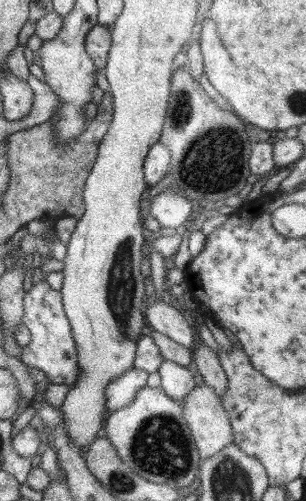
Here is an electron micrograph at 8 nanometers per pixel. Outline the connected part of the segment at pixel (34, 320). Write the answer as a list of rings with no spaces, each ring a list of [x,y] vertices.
[[[45,280],[35,283],[25,292],[23,311],[23,324],[31,332],[31,341],[22,348],[21,361],[27,366],[39,368],[47,376],[48,381],[45,386],[39,386],[44,393],[50,384],[71,386],[79,377],[81,370],[79,370],[77,348],[70,321],[64,312],[61,292],[52,289]]]

